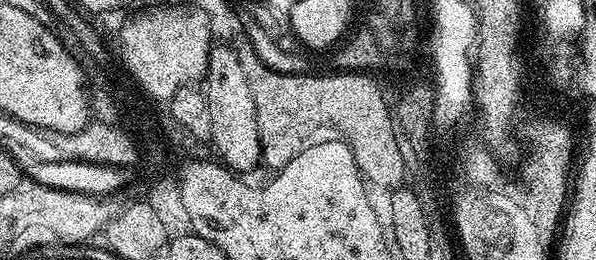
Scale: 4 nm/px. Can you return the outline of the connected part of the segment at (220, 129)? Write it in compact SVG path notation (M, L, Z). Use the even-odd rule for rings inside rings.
M226 45L207 56L205 90L209 101L209 114L213 120L210 142L215 143L215 151L224 167L236 173L247 173L260 166L263 150L257 133L257 105L247 91L247 83L236 60L238 52L231 54L231 46ZM207 83L207 84L206 84Z

